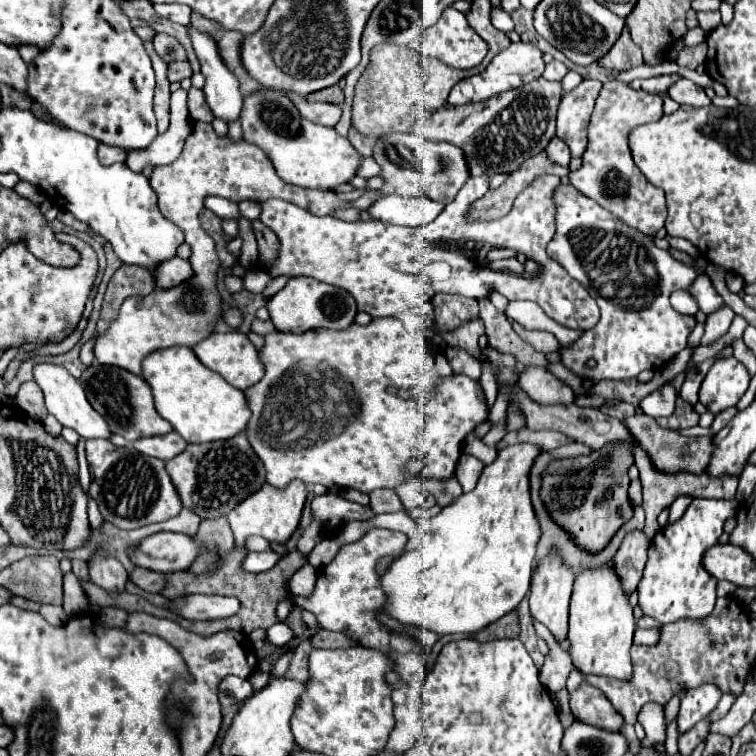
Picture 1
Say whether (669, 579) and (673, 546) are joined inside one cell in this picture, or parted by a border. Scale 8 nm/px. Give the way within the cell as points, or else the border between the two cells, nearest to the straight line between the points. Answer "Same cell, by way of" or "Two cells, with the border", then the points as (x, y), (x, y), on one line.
Same cell, by way of (674, 560)

